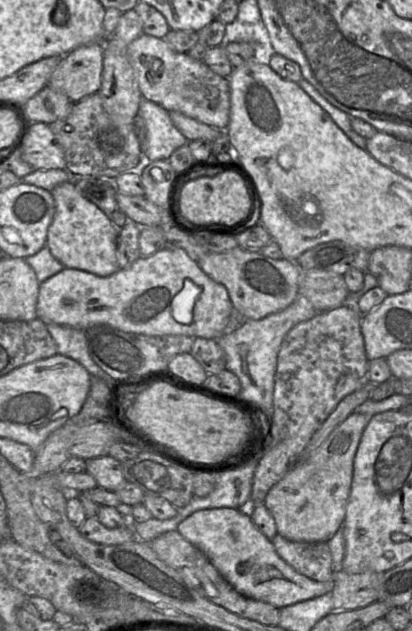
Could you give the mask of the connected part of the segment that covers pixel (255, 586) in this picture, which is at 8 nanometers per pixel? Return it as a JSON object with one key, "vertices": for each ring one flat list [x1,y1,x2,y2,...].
{"vertices":[[215,508,194,512,177,531,203,552,222,577,241,595,283,608,332,592,333,581,314,581,293,569,276,552,271,540,262,534,245,509]]}

